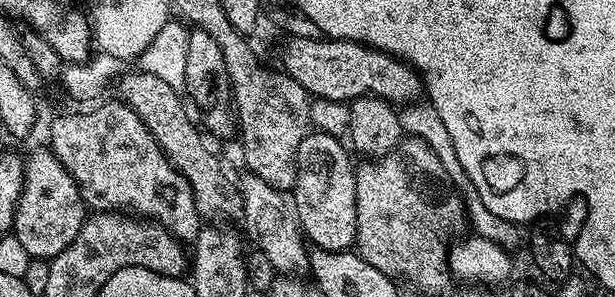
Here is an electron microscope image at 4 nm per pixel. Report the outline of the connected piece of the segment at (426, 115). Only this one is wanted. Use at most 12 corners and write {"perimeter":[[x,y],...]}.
{"perimeter":[[434,108],[399,110],[403,134],[425,142],[463,199],[475,236],[514,251],[521,230],[484,206]]}

